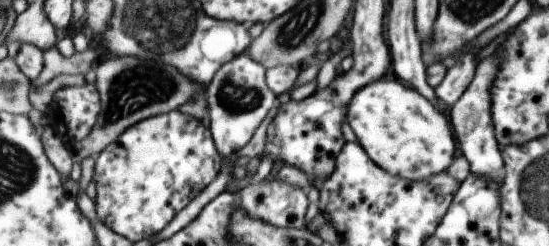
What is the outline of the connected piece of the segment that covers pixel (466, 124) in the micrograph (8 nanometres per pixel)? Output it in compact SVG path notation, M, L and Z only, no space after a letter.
M496 51L477 63L472 81L464 93L452 104L447 117L452 133L454 133L458 154L468 161L469 173L482 175L496 183L501 183L503 180L502 155L498 150L492 119L490 119L490 85L494 81L498 63L500 63L500 59L498 59Z

